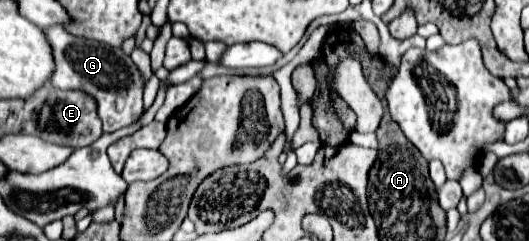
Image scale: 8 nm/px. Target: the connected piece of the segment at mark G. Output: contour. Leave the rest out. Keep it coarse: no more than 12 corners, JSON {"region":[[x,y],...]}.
{"region":[[43,29],[49,83],[99,103],[103,133],[143,113],[143,81],[121,49]]}

